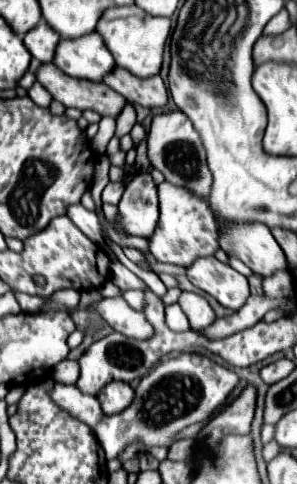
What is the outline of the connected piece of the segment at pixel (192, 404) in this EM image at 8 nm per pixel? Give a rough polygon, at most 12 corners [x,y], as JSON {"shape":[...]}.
{"shape":[[204,354],[162,360],[132,406],[104,414],[56,382],[52,400],[114,460],[134,440],[168,448],[208,420],[240,378]]}

